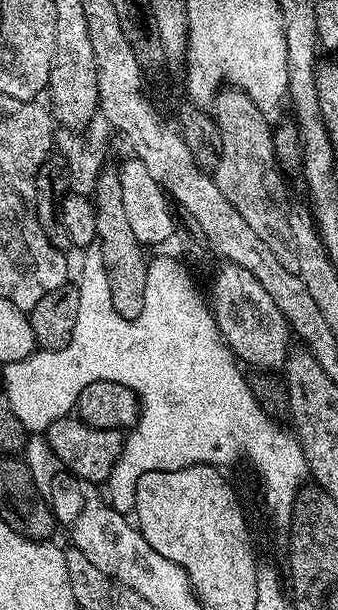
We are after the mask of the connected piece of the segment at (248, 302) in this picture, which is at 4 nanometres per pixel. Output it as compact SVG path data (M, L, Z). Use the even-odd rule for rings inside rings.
M224 262L222 266L211 283L209 306L224 341L236 359L248 368L251 366L251 369L262 369L267 373L274 372L274 367L282 368L287 362L289 348L292 346L290 343L293 343L291 326L285 321L281 309L273 305L273 297L265 293L261 281L257 281L249 269L241 269L241 265L229 262Z

